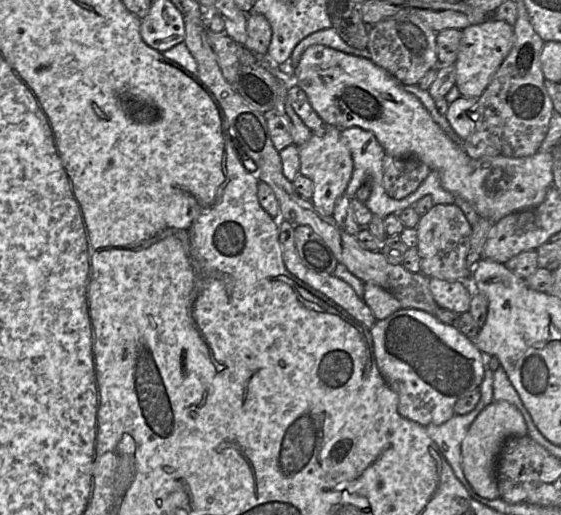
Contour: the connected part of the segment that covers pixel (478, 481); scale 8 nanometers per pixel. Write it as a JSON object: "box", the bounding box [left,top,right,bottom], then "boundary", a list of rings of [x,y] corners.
{"box":[462,401,527,499],"boundary":[[[493,401],[472,422],[462,442],[463,472],[473,490],[487,499],[500,498],[496,478],[496,462],[504,442],[513,436],[526,436],[527,425],[522,413],[506,401]]]}

